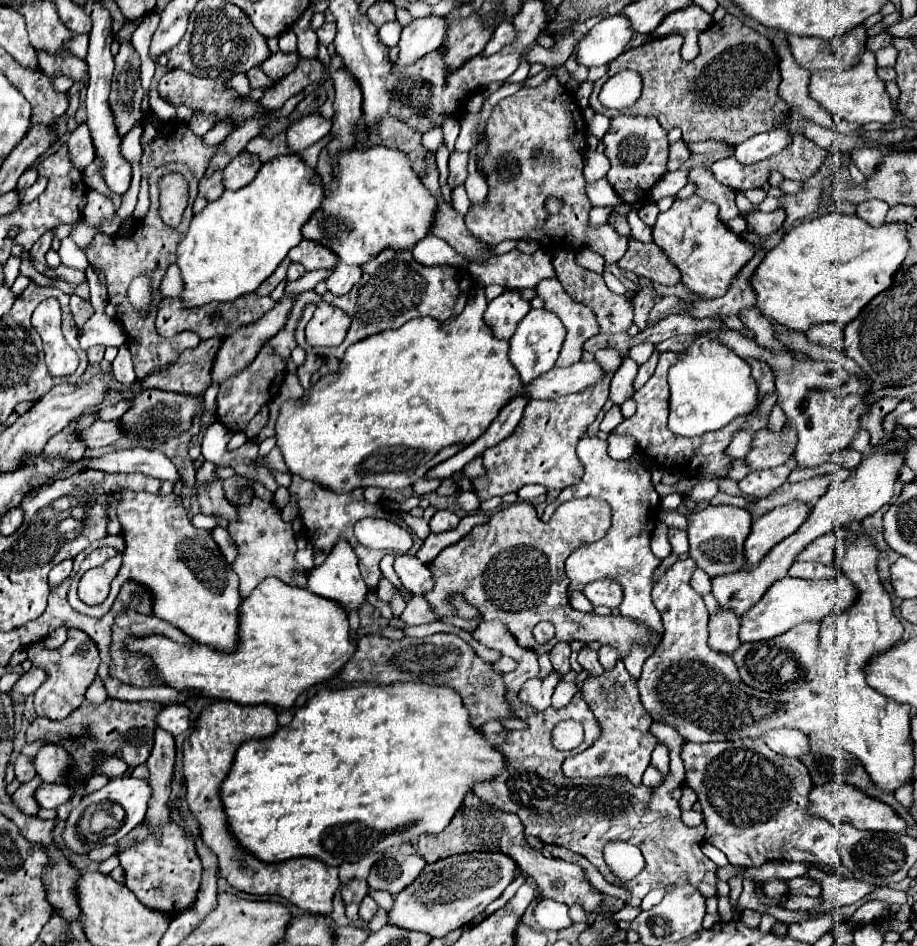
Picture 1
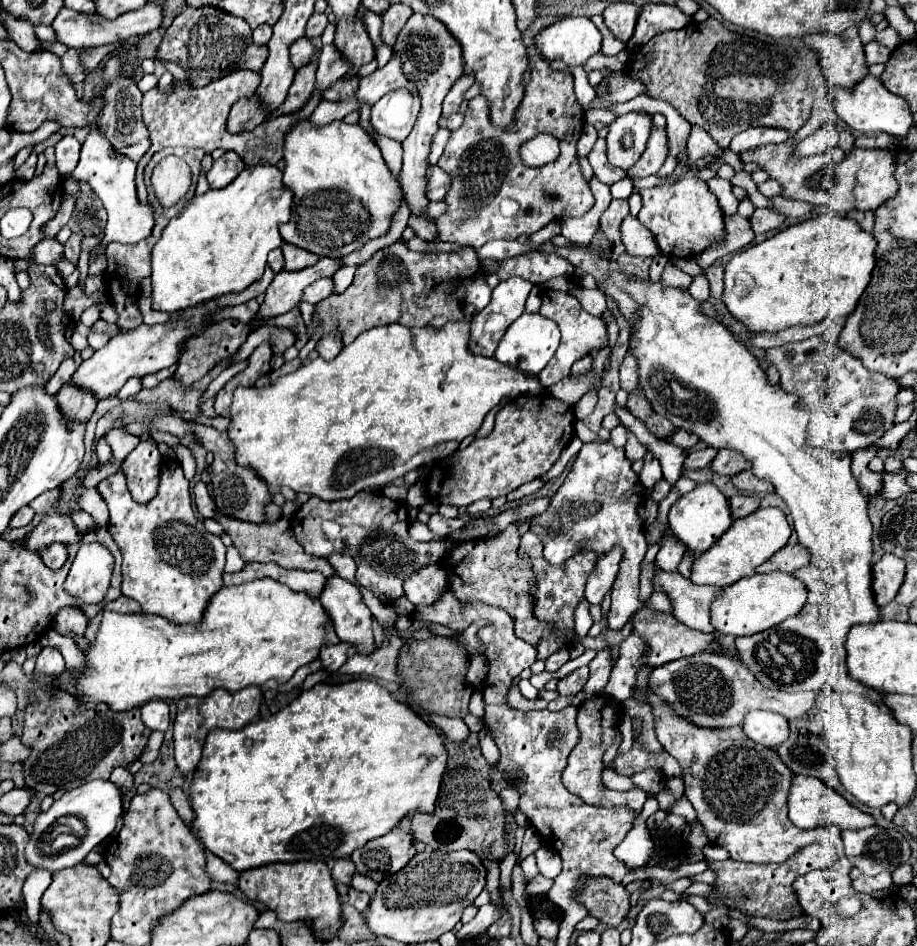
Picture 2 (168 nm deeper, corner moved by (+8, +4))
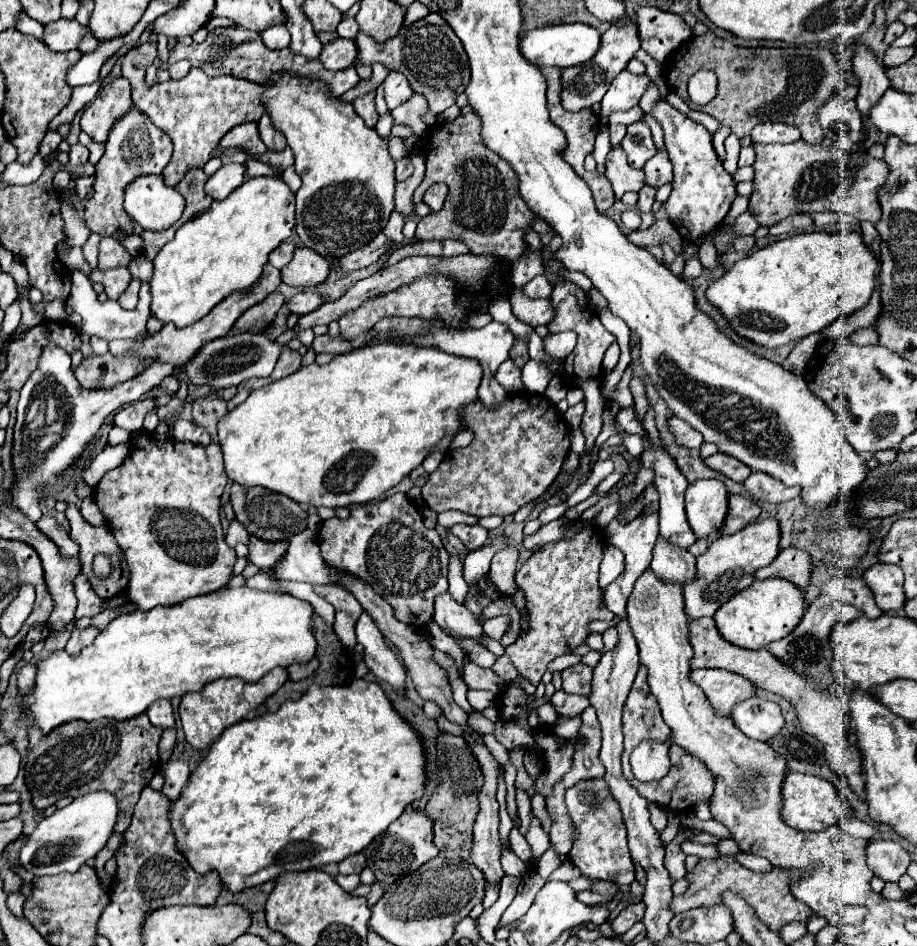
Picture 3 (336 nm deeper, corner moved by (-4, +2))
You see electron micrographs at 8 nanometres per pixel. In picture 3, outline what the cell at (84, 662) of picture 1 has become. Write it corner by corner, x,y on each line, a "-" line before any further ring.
81,574
75,580
75,596
79,598
79,606
77,606
77,612
75,612
77,620
83,618
83,616
95,616
95,614
103,612
103,602
95,596
95,592
87,584
85,576
81,576

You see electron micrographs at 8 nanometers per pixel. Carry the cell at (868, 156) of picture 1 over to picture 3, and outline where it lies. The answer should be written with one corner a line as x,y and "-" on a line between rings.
837,92
837,96
833,96
833,100
827,100
823,106
821,106
821,112
819,112
819,122
823,126
823,132
827,138
831,140
837,140
837,130
835,126
839,122
843,122
847,126
847,134
853,142
859,142
861,140
861,130
863,130
863,124
861,124
861,114
855,106
855,102
845,102
843,98
843,92

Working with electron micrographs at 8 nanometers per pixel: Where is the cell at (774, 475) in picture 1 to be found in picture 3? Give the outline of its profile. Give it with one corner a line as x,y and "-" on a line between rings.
751,472
751,476
743,484
755,500
763,500
763,502
787,502
797,498
801,492
801,488
797,486
789,488
781,480
771,478
769,474
763,472

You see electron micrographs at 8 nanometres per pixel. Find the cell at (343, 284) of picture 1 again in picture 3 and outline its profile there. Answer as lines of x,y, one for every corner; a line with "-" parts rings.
303,290
303,292
295,294
295,296
287,302
287,308
289,308
289,312
295,312
297,316
303,316
303,314
309,314
309,312
317,310
323,302
325,302
325,300
323,300
321,294
311,292
311,290

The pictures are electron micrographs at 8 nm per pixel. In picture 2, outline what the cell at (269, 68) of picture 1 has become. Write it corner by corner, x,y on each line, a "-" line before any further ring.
299,38
299,40
291,46
291,62
293,62
293,66
295,66
295,68
307,66
307,64
313,60
313,56
315,56
317,50
319,50
319,48
317,48
309,38

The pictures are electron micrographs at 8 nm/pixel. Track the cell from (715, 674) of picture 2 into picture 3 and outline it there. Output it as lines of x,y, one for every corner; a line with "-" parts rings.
717,668
691,670
689,678
693,684
697,684
705,692
715,714
723,718
731,718
731,712
739,702
757,696
757,686
735,672
717,670

